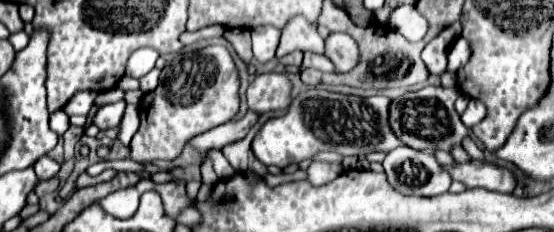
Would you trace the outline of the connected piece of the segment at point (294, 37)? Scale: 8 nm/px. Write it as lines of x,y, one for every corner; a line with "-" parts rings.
302,16
292,18
286,28
282,30
280,46
276,50
276,58
282,58
294,50
310,50
316,54
324,54
324,40
316,32
314,26
310,26

